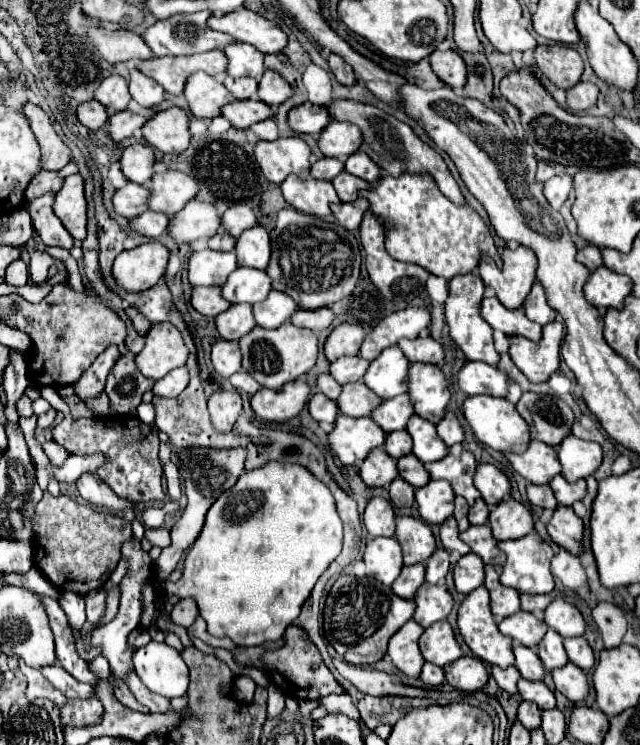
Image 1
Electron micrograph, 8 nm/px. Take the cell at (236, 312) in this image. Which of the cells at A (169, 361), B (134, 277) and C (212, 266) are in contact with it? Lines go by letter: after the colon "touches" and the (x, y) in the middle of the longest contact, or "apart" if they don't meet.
A: apart
B: apart
C: apart

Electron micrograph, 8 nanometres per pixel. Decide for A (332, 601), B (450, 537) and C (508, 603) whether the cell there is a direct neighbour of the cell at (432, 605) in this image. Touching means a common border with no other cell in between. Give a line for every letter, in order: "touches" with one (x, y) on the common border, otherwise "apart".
A: touches (414, 610)
B: apart
C: apart

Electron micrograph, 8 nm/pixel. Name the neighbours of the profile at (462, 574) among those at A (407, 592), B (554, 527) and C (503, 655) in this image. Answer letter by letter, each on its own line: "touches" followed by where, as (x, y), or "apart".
A: apart
B: apart
C: touches (472, 590)

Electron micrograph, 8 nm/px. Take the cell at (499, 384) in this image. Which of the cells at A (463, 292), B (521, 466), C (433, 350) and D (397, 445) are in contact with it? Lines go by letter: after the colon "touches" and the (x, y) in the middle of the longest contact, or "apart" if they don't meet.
A: touches (482, 360)
B: apart
C: apart
D: apart

